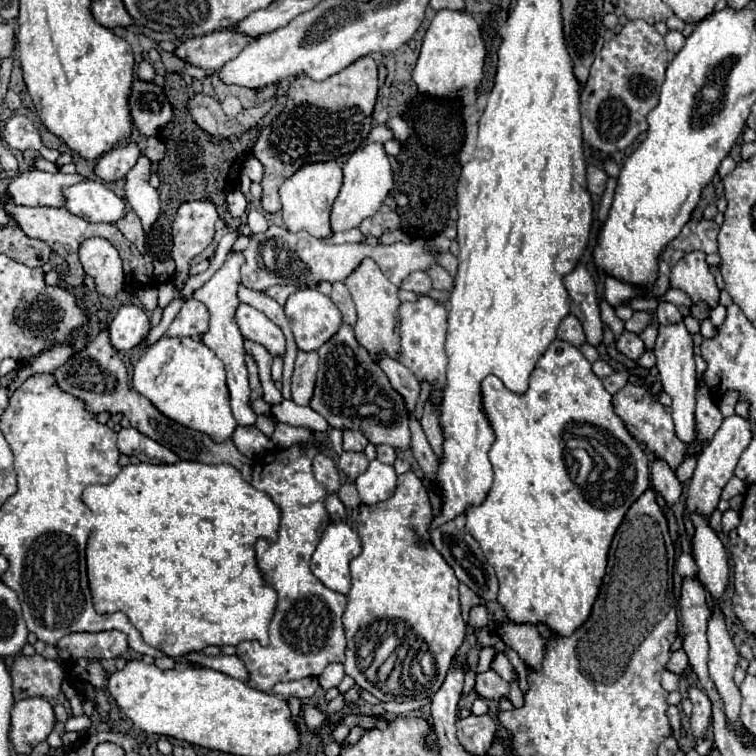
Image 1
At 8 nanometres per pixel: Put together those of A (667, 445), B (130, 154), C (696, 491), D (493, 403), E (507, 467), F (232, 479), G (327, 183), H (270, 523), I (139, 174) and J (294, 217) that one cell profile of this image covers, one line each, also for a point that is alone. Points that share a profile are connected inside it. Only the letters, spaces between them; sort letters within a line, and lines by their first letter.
A
B
C
D E
F H
G J
I

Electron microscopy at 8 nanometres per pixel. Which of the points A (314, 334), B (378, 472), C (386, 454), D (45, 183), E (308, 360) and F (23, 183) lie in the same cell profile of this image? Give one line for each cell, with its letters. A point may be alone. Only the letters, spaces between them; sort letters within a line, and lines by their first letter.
A
B
C
D F
E

